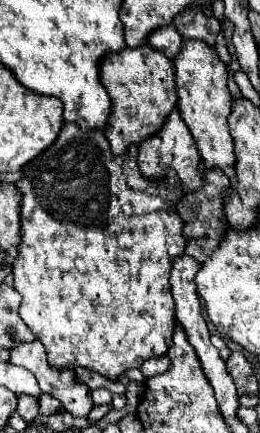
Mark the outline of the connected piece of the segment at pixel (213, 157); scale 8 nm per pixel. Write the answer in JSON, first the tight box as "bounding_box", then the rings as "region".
{"bounding_box":[174,39,236,183],"region":[[[186,39],[182,51],[174,59],[176,65],[176,91],[178,91],[178,111],[190,129],[198,151],[202,153],[204,167],[222,169],[226,177],[236,183],[236,155],[234,155],[234,139],[228,129],[228,115],[232,111],[232,95],[226,85],[226,63],[222,63],[216,51],[210,51],[204,43],[194,39]]]}

